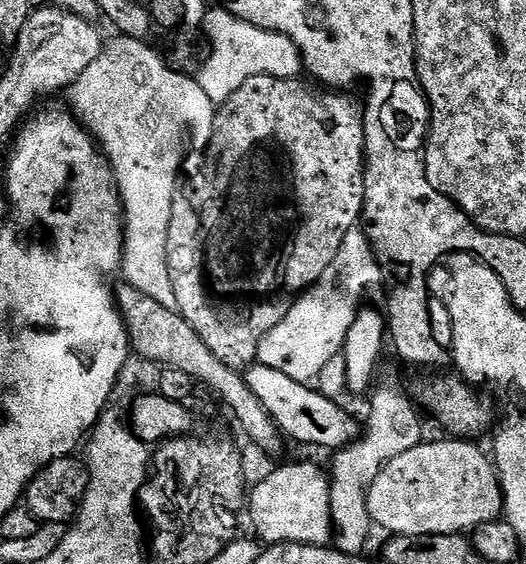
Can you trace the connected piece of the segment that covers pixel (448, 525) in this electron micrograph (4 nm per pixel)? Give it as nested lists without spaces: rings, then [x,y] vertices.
[[[444,438],[448,440],[436,440],[433,444],[423,442],[418,446],[414,446],[412,450],[407,450],[404,454],[399,454],[392,461],[384,464],[377,477],[374,478],[372,484],[368,488],[368,506],[369,516],[372,519],[373,525],[377,529],[385,528],[385,533],[393,536],[405,536],[406,534],[461,534],[471,533],[478,525],[485,524],[491,520],[501,519],[504,510],[504,492],[500,489],[500,473],[496,471],[496,465],[493,457],[483,452],[482,449],[468,438]]]

